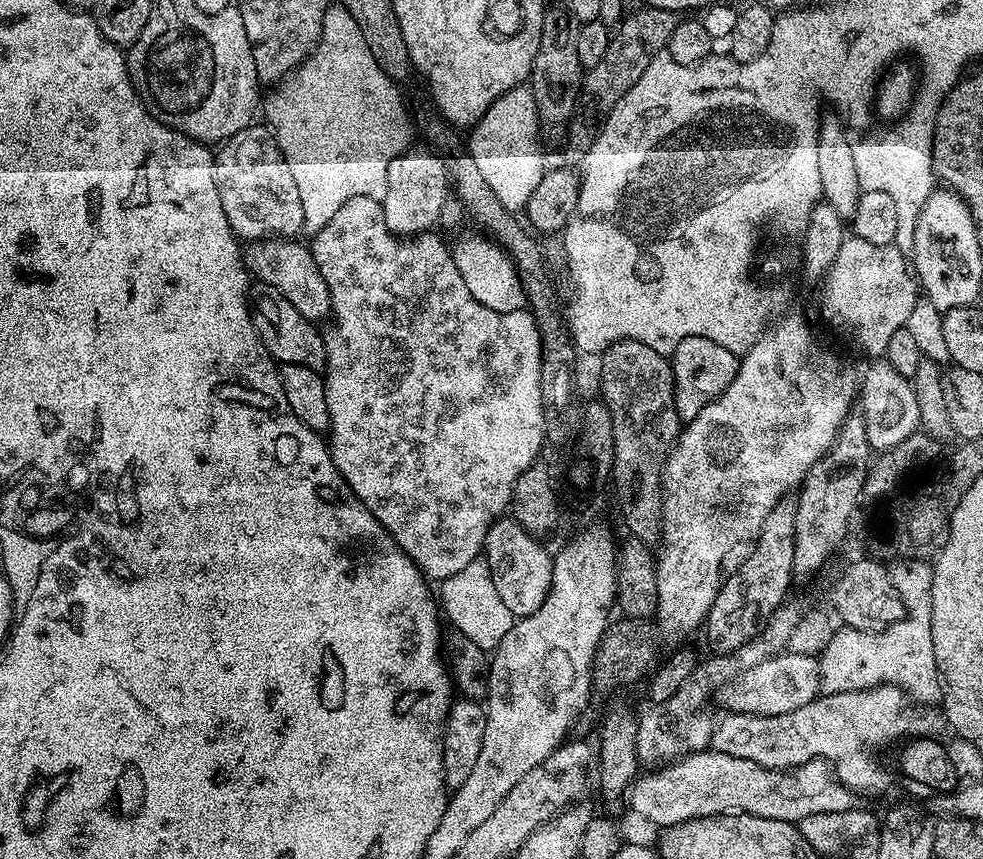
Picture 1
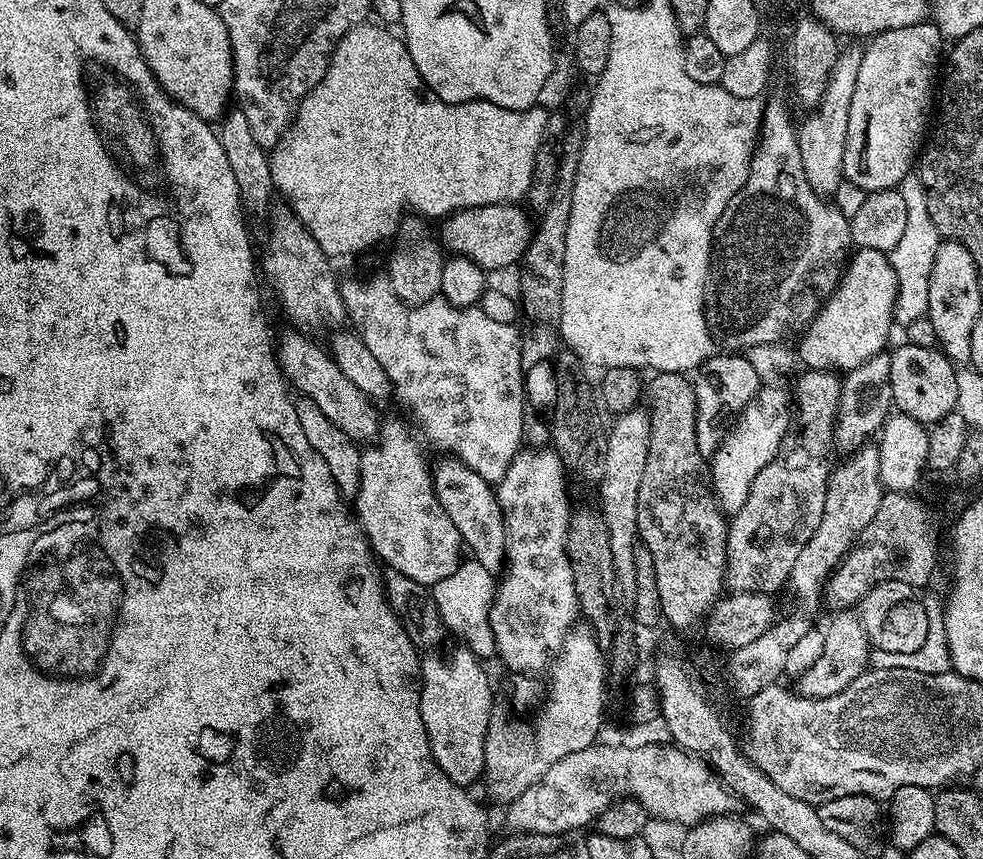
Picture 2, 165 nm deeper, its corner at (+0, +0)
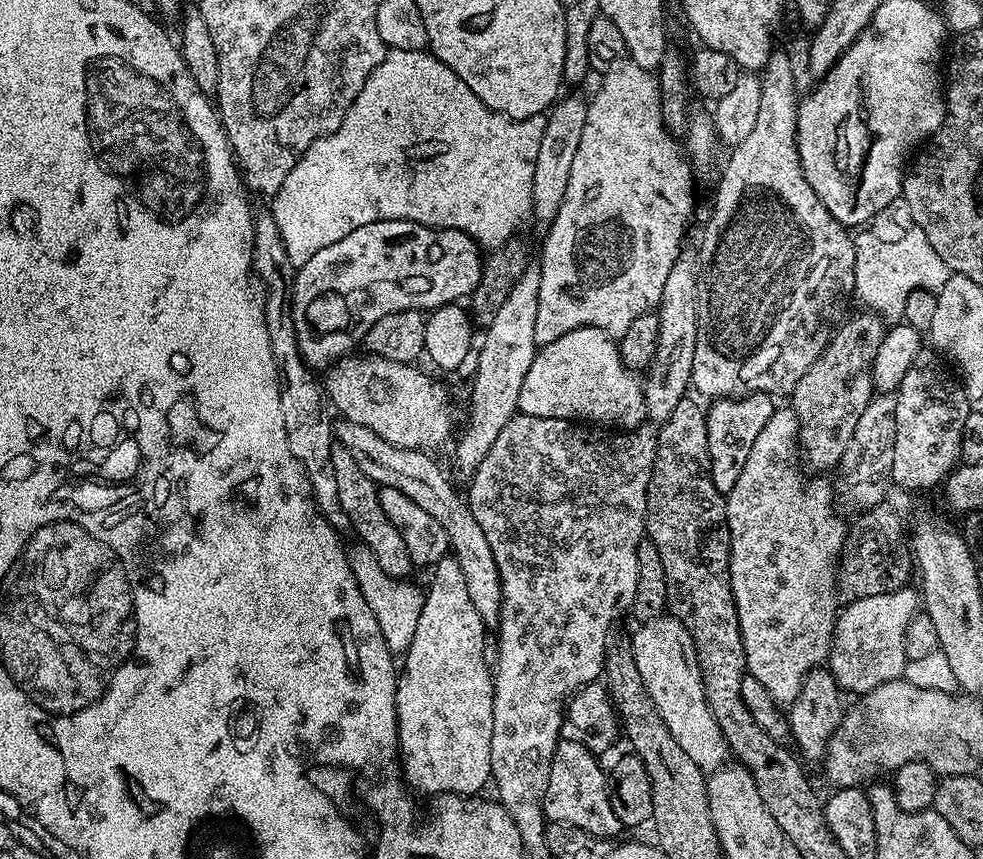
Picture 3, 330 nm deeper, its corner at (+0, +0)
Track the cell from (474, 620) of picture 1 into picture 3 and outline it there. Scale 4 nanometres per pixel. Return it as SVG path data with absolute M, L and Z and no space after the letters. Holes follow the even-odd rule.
M353 543L353 548L347 549L348 565L360 587L362 598L375 614L378 626L382 630L382 638L386 638L386 646L394 654L404 654L408 651L414 630L417 629L419 615L422 614L425 593L418 590L404 578L386 574L378 562L374 562L374 554L362 543Z

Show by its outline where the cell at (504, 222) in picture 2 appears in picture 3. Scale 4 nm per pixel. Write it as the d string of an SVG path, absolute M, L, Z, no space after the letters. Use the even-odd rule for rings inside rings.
M379 220L358 230L350 230L346 238L322 246L310 262L295 269L290 289L294 330L298 334L300 356L309 369L327 370L337 360L345 359L355 344L386 314L433 310L444 304L454 304L471 297L480 281L482 248L467 232L456 228L427 228L413 220Z

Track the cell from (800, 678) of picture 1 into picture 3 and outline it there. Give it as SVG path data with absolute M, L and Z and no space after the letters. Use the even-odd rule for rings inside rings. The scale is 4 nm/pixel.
M905 586L886 594L862 596L845 605L837 615L832 651L826 661L837 686L845 693L863 694L891 680L901 679L909 661L906 630L921 611L921 593L915 587Z

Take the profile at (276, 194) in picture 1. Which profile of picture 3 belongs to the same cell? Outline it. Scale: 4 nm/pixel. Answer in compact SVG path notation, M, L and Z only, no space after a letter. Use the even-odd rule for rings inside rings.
M371 354L365 357L365 360L337 360L327 369L325 376L328 377L323 377L323 391L330 404L332 399L333 406L340 411L339 415L358 426L366 426L366 430L374 430L378 438L399 448L433 450L432 448L442 447L452 436L452 400L448 397L447 390L438 381L431 380L426 373L419 372L412 364L399 364Z

